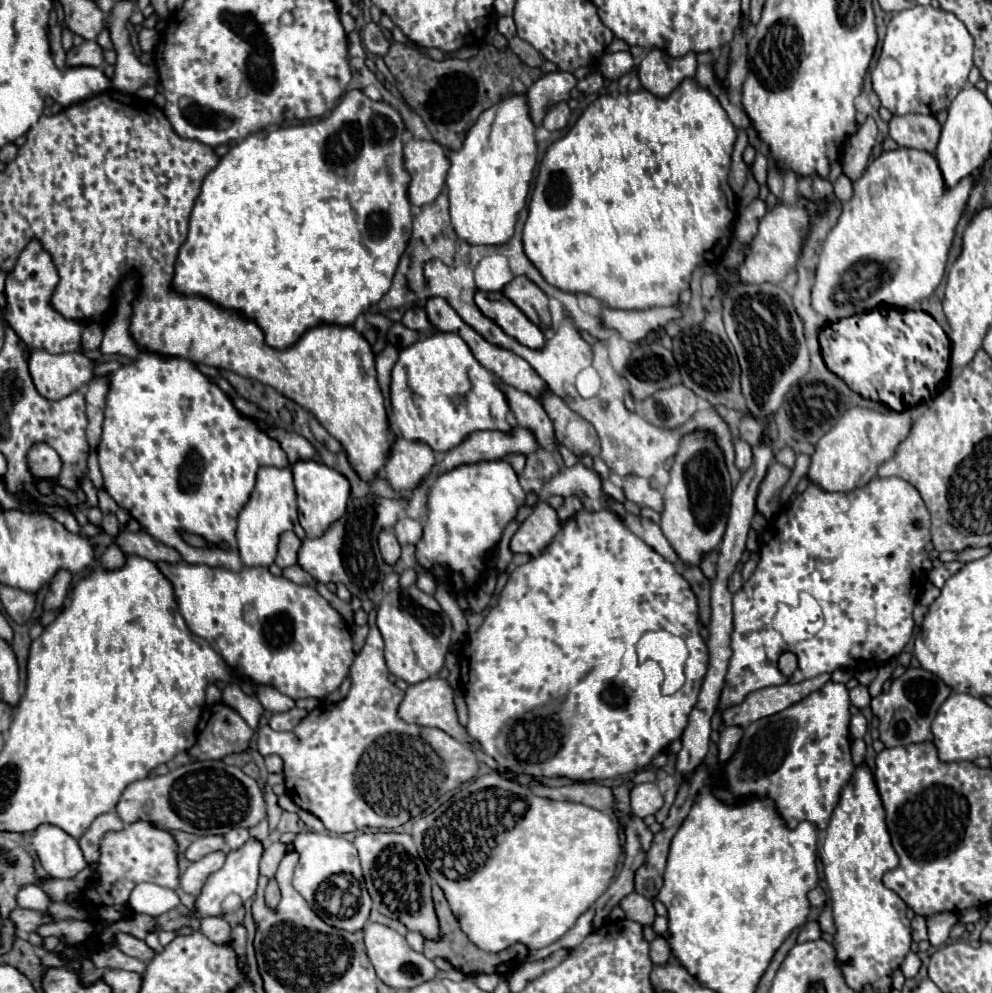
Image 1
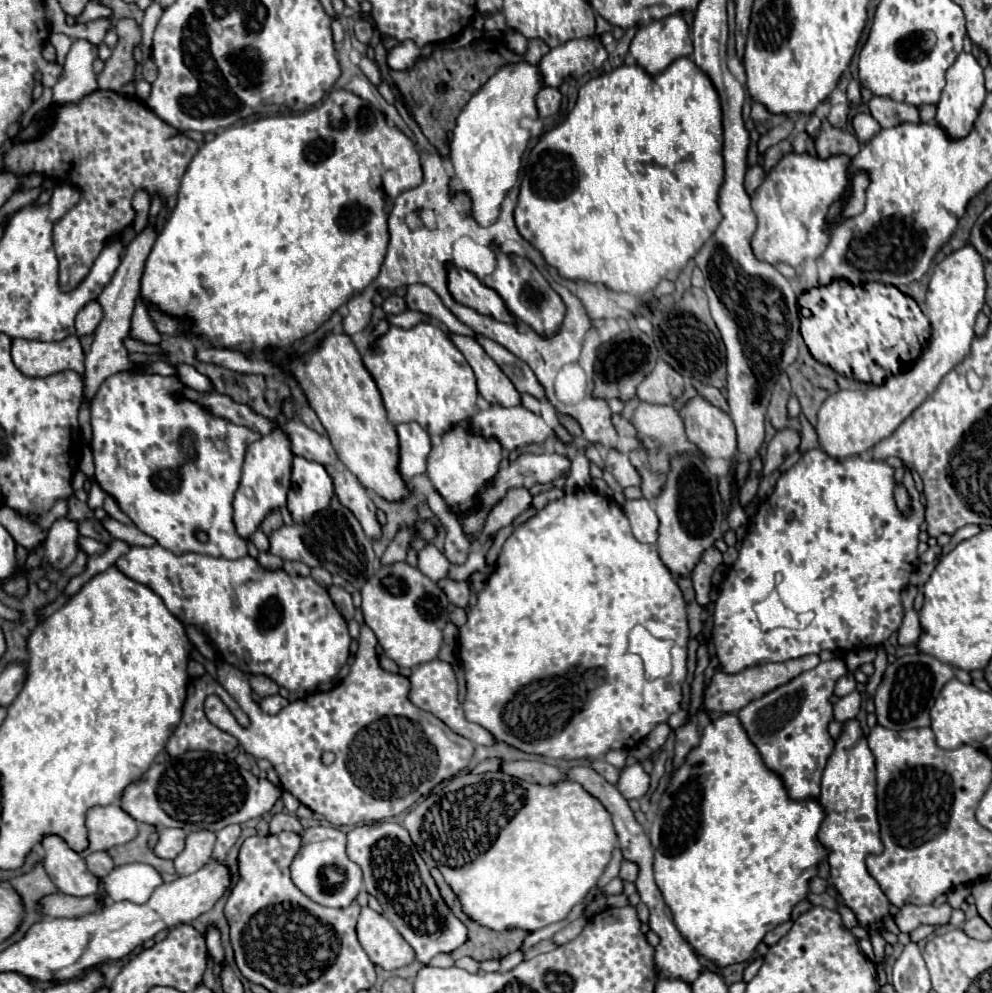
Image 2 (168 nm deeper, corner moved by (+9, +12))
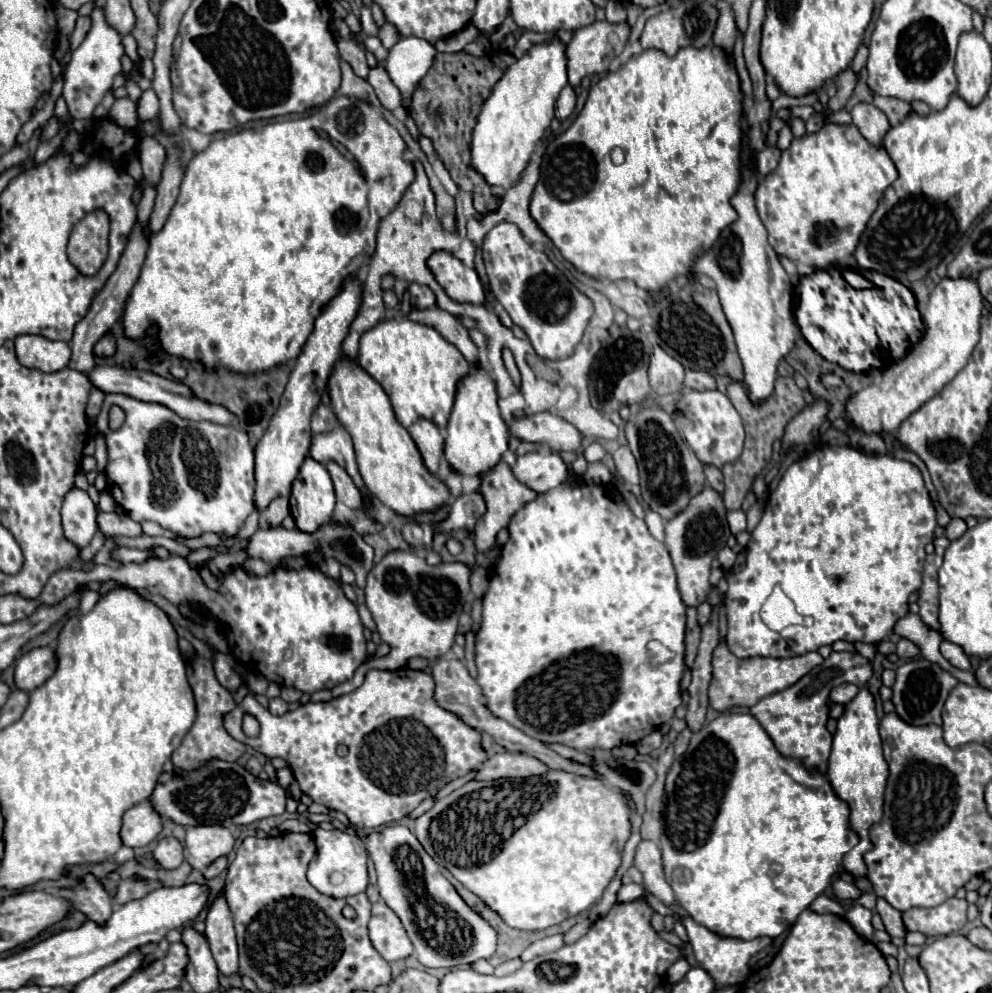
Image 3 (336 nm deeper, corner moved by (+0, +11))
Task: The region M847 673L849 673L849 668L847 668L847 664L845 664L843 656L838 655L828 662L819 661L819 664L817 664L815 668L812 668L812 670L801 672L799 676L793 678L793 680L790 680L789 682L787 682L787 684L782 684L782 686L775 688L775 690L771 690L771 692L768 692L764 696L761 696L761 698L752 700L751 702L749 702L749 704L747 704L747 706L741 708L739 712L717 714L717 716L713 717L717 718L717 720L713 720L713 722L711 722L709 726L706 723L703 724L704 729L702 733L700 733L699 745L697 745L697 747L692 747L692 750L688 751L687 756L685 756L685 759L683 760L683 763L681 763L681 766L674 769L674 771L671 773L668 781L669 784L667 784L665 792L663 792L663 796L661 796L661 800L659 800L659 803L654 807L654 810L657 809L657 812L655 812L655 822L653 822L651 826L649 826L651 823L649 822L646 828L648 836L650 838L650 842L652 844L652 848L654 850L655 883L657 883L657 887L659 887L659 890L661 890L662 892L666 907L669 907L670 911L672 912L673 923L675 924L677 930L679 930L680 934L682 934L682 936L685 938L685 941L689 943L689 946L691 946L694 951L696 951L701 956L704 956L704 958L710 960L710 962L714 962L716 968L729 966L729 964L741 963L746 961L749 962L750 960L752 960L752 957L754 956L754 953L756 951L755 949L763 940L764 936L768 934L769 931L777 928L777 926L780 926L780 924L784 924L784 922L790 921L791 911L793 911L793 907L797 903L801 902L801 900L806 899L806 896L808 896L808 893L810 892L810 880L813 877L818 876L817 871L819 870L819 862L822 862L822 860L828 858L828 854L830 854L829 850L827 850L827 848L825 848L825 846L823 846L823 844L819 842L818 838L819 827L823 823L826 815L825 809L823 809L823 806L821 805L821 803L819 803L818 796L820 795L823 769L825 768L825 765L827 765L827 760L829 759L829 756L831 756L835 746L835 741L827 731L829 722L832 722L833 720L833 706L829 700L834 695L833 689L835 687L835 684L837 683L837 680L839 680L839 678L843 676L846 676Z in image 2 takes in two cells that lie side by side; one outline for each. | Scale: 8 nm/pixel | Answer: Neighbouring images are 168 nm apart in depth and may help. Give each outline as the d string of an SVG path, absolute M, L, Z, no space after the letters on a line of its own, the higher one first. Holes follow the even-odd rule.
M841 655L828 662L819 661L812 670L801 672L787 684L752 700L736 712L767 768L781 776L790 798L818 800L823 769L835 746L827 731L833 720L833 706L829 700L834 695L837 680L847 673L849 668Z
M722 713L713 717L709 726L703 724L703 731L700 733L700 741L697 747L692 747L679 768L674 769L669 778L669 784L661 796L661 800L654 807L655 822L647 824L647 833L654 850L654 879L657 887L661 890L665 905L672 912L673 923L680 934L689 943L689 946L704 958L714 962L716 968L729 966L729 964L749 962L754 956L755 949L769 931L777 928L780 924L790 921L793 907L805 900L810 892L809 883L813 877L817 877L819 862L828 858L829 850L819 842L819 827L825 819L825 809L819 799L805 798L805 800L795 800L790 798L783 780L779 774L767 768L761 758L755 744L751 742L736 713Z

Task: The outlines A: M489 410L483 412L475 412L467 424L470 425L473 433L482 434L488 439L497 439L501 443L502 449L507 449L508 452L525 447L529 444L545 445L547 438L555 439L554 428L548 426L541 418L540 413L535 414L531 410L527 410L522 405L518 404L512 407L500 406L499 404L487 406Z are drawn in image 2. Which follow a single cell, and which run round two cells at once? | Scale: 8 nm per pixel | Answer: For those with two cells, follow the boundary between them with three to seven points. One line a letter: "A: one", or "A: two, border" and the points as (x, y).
A: one

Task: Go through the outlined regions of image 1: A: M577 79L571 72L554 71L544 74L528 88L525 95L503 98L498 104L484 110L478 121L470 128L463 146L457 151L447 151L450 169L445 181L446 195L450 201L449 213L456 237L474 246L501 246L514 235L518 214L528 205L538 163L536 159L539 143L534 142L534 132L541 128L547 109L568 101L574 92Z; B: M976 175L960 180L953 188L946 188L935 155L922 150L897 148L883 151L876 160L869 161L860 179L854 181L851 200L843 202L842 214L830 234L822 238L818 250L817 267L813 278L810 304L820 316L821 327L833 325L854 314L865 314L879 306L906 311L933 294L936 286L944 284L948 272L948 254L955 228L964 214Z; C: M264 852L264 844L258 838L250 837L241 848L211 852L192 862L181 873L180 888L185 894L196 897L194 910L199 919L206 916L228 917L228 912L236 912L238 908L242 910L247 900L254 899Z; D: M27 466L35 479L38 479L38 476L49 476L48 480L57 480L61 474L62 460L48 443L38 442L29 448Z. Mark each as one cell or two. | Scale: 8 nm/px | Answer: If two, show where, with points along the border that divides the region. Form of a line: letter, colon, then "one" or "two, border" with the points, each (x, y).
A: two, border (525, 95), (528, 115), (531, 122), (539, 128)
B: one
C: two, border (225, 851), (223, 863), (207, 878), (197, 897)
D: one

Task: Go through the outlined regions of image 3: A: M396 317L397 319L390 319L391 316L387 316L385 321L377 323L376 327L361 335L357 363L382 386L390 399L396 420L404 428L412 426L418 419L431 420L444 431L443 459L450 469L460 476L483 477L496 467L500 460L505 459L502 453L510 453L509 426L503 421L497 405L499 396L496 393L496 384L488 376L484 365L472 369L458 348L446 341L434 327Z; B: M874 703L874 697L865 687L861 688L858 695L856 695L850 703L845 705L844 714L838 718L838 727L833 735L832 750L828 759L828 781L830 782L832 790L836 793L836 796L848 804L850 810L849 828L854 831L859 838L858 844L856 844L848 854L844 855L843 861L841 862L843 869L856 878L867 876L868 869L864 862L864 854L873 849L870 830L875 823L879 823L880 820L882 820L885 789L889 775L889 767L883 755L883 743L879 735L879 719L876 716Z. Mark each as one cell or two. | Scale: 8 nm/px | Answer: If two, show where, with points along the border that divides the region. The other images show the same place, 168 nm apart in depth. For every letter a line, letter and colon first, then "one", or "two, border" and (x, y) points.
A: two, border (472, 369), (457, 384), (453, 404), (444, 430)
B: one

